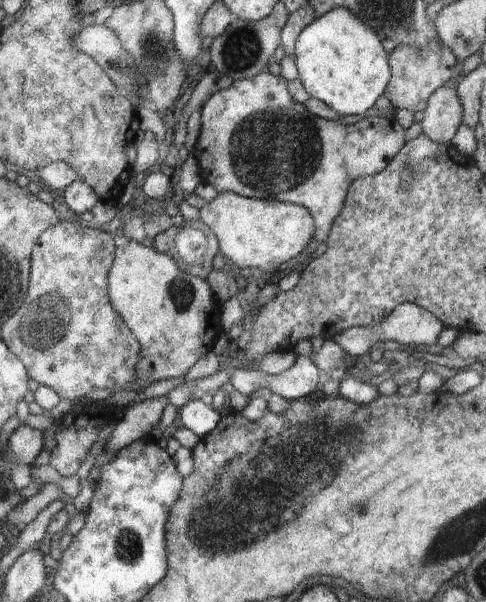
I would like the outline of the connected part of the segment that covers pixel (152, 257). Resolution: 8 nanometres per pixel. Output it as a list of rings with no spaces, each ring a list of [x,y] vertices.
[[[120,232],[115,234],[114,240],[117,252],[108,272],[108,295],[114,311],[122,317],[142,346],[142,355],[135,367],[136,383],[144,384],[147,379],[156,381],[184,377],[196,363],[196,351],[202,349],[202,355],[210,351],[215,345],[214,335],[222,333],[220,320],[224,303],[218,303],[204,279],[191,275],[183,266],[177,266],[175,259],[167,253],[154,251],[153,247],[142,245]]]

